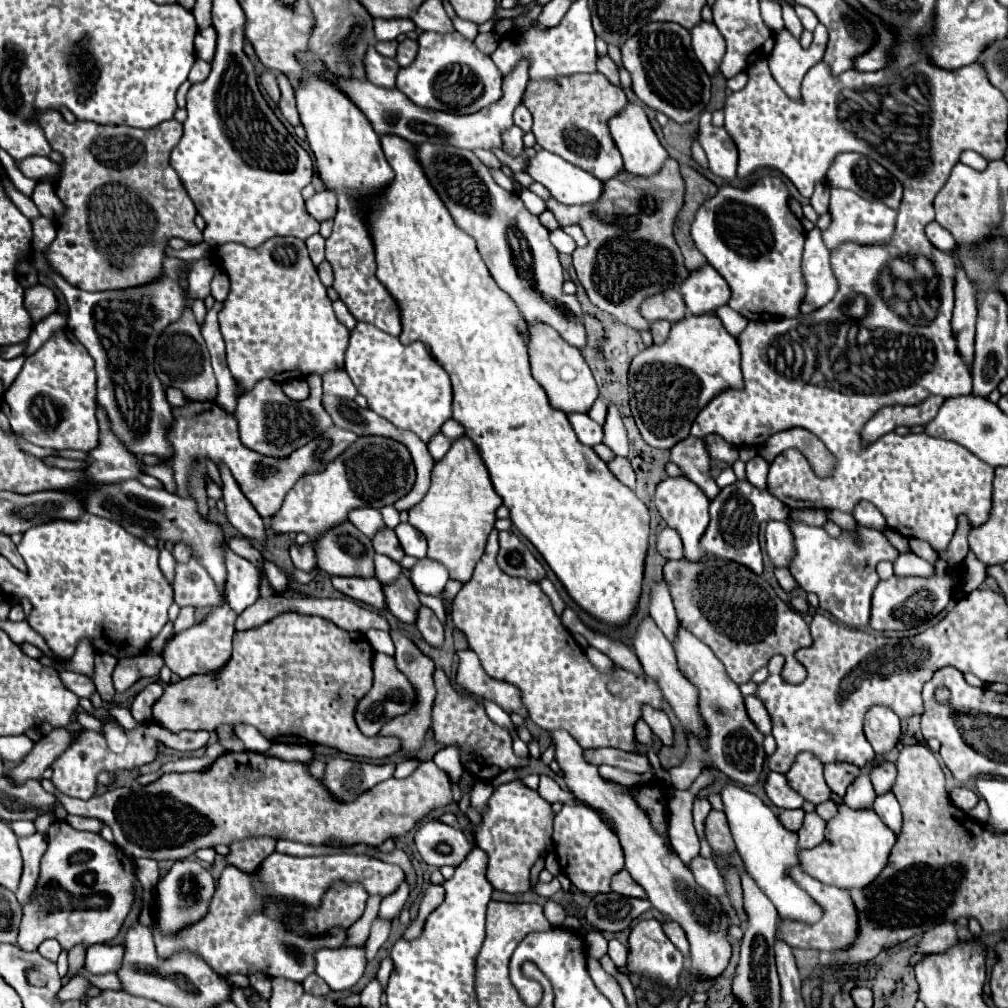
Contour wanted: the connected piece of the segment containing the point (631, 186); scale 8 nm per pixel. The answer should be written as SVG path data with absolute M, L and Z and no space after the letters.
M670 158L662 168L662 172L652 178L636 178L626 170L620 172L616 178L604 182L604 194L596 204L564 206L554 198L546 202L546 206L554 212L561 227L578 224L588 238L588 246L576 248L572 258L574 258L574 270L578 274L578 280L586 288L592 304L616 316L622 324L636 328L638 332L650 330L650 322L644 320L644 316L640 316L640 304L648 296L666 290L680 290L680 284L690 276L690 272L684 266L682 252L674 238L674 222L680 208L684 206L684 192L686 188L684 188L684 178L680 176L680 166L676 160Z

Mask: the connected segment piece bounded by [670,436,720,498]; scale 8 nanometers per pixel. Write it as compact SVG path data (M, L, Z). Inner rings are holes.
M688 436L680 440L680 444L674 444L670 450L670 460L680 466L680 470L698 484L708 498L714 498L720 488L716 486L714 478L710 476L710 456L704 448L704 440L696 436Z

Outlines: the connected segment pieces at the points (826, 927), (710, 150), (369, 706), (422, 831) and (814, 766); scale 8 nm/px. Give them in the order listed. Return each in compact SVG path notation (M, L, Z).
M800 868L792 870L792 876L824 908L824 918L814 926L782 920L778 924L778 936L784 942L788 942L792 948L810 948L810 950L826 950L826 952L848 950L848 946L852 946L852 940L856 940L856 930L860 928L860 924L856 920L856 904L852 904L852 896L848 896L848 892L844 892L840 888L818 882L816 878L804 874Z
M700 120L698 144L708 156L710 170L716 176L732 182L736 178L738 168L738 150L728 132L724 128L714 126L710 120Z
M374 654L372 668L376 668L376 682L370 688L370 692L360 700L360 704L356 708L358 728L366 736L376 736L380 726L384 726L394 716L402 716L404 712L408 712L416 706L416 690L412 688L412 684L408 684L408 678L396 668L396 658L394 656Z
M436 820L420 824L414 840L416 840L416 848L422 856L422 860L426 864L432 864L438 868L442 868L446 864L458 866L472 848L466 842L462 830L436 822Z
M802 752L796 756L792 768L786 774L790 786L804 796L804 800L812 804L820 804L830 800L832 790L824 780L824 764L816 760L810 752Z

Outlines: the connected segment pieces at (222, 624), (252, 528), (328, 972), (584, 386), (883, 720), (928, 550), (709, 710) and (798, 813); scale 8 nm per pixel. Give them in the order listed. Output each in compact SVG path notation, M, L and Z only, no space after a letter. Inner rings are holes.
M218 604L216 608L210 610L210 614L202 622L194 624L192 628L188 628L184 632L176 632L174 636L168 638L166 648L162 652L164 664L180 678L218 670L222 664L228 662L228 658L232 654L232 634L234 634L236 618L238 618L238 614L232 612L232 608L228 608L228 604Z
M220 466L220 474L224 480L224 504L226 504L226 516L230 520L230 524L244 536L250 540L266 540L266 528L264 528L264 520L258 516L258 512L252 508L252 504L248 504L248 500L244 500L244 494L240 492L236 480L232 480L232 474L228 472L228 468Z
M366 944L364 946L340 946L340 948L322 948L316 952L316 974L326 980L332 990L350 990L366 972Z
M536 324L528 326L530 330L530 364L532 364L532 376L538 380L538 384L546 390L548 400L552 408L562 410L564 414L574 412L588 412L588 408L598 398L598 386L592 376L592 370L588 368L584 356L578 348L568 346L550 326Z
M874 706L864 720L864 734L878 756L888 754L900 742L900 718L888 708Z
M910 538L909 545L914 554L934 564L938 560L938 553L932 549L928 542L918 538Z
M678 630L674 650L682 674L700 690L700 714L708 726L708 746L702 748L700 744L694 744L692 738L688 740L686 760L678 768L668 770L672 786L678 790L688 790L694 782L694 772L700 772L704 766L720 770L742 786L754 786L762 774L762 766L766 760L766 752L762 746L764 734L750 720L738 684L728 676L724 664L714 656L714 652L688 630Z
M796 808L796 810L784 810L784 812L780 814L780 822L782 822L788 830L794 830L794 832L800 830L802 820L804 820L804 810L802 810L802 808Z

